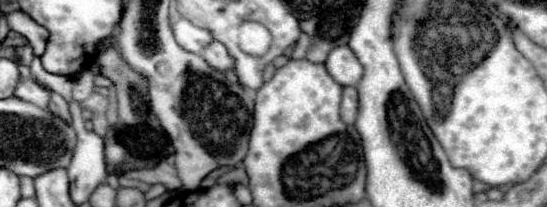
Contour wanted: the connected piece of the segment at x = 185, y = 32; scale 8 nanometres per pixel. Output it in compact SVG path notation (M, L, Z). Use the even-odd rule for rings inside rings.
M181 19L173 25L173 35L175 35L175 41L185 49L185 51L191 51L191 53L201 53L205 49L205 45L213 39L211 33L207 29L201 29L201 27L195 27L193 23Z

